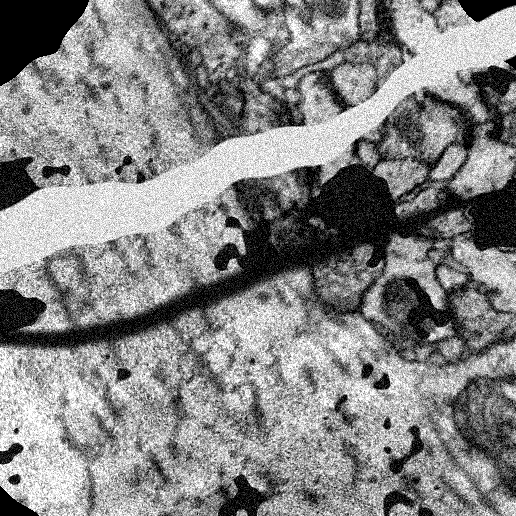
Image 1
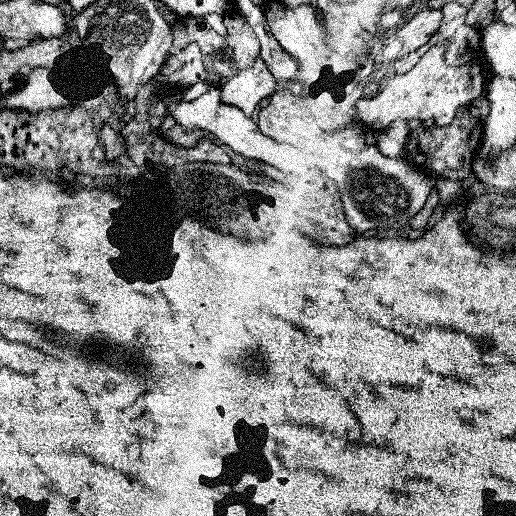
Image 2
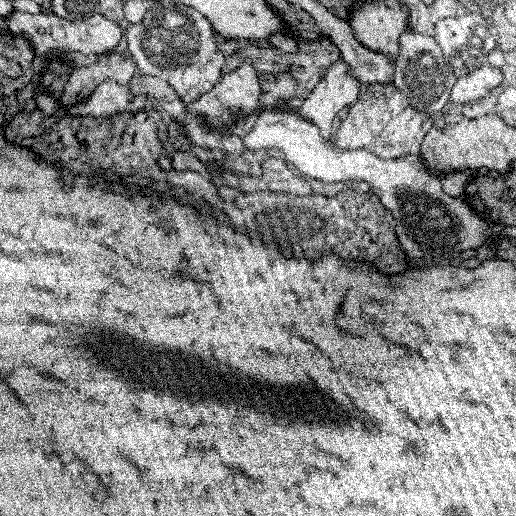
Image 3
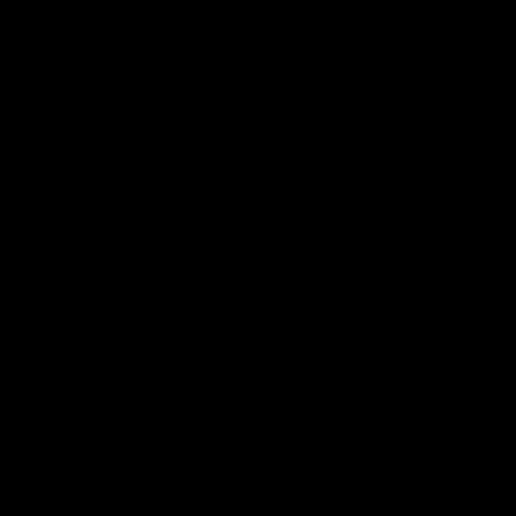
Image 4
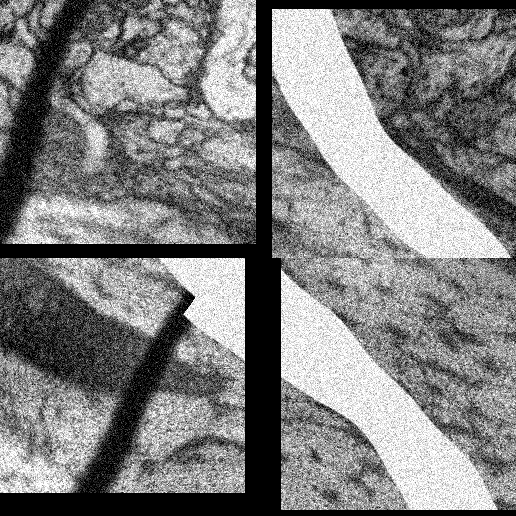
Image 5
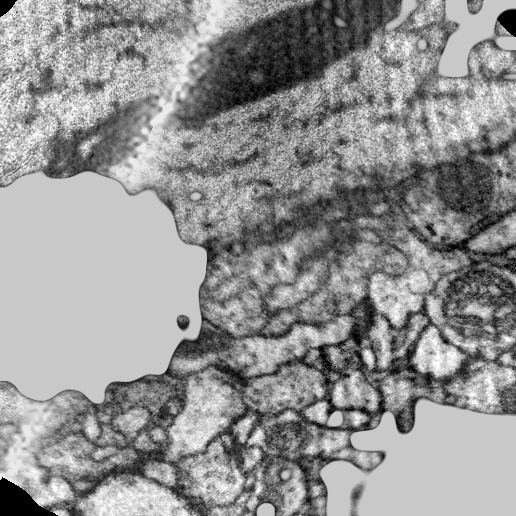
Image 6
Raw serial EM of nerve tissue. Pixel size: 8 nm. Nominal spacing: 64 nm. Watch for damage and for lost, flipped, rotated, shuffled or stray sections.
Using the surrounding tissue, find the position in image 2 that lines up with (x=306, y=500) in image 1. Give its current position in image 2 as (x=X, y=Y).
(x=425, y=401)

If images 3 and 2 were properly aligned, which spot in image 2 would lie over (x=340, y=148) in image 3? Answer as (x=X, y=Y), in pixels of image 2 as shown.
(x=264, y=131)

